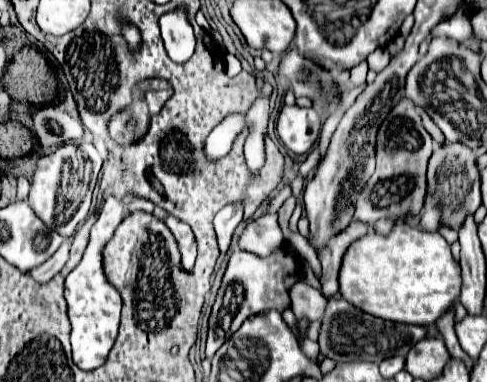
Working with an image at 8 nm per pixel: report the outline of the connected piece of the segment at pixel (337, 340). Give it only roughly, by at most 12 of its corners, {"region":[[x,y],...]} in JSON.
{"region":[[330,299],[320,353],[336,363],[404,357],[428,327]]}

